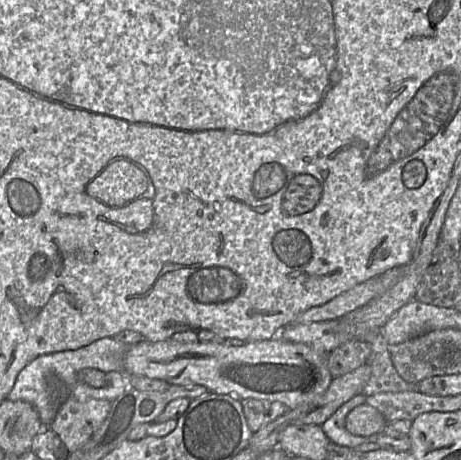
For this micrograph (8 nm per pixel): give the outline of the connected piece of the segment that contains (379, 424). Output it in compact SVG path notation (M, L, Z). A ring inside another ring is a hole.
M366 404L353 408L345 420L345 427L349 433L363 437L379 433L388 425L376 408Z

